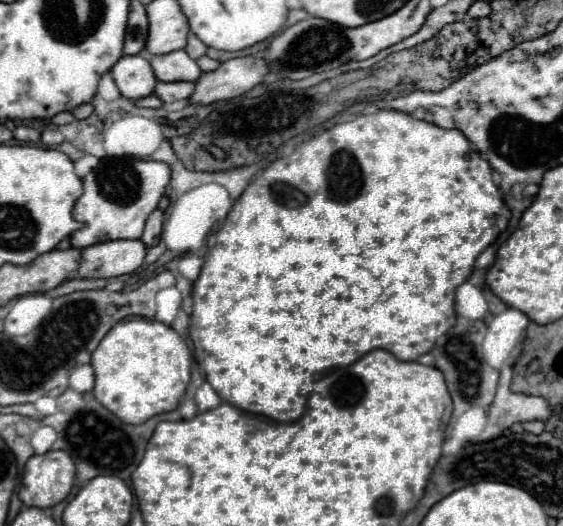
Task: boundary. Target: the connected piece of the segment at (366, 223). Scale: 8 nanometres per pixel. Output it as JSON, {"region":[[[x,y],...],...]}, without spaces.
{"region":[[[381,111],[375,115],[359,115],[355,121],[339,123],[323,131],[321,135],[301,143],[291,155],[273,161],[255,181],[249,183],[231,207],[223,227],[217,231],[215,247],[211,247],[205,255],[201,275],[193,285],[189,333],[201,369],[215,369],[215,377],[207,377],[207,381],[223,401],[237,409],[265,415],[281,423],[291,423],[305,413],[307,397],[315,381],[315,377],[309,375],[329,367],[347,367],[371,349],[385,349],[401,361],[415,361],[419,355],[429,353],[437,337],[455,325],[455,289],[467,281],[479,253],[493,243],[501,231],[505,231],[509,217],[511,211],[505,205],[499,187],[493,183],[489,163],[479,157],[459,129],[441,129],[401,111]]]}

